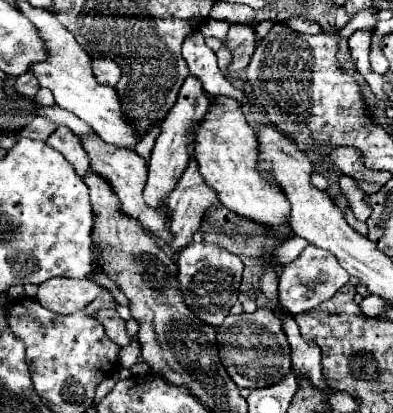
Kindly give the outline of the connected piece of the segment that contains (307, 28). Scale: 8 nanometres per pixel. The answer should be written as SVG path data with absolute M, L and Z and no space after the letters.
M300 16L291 17L286 25L301 34L318 35L323 32L319 24L302 20Z

